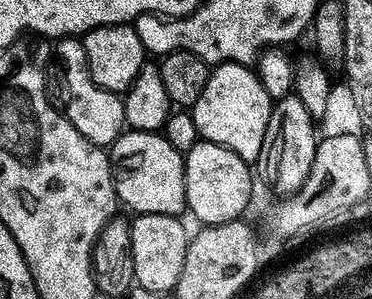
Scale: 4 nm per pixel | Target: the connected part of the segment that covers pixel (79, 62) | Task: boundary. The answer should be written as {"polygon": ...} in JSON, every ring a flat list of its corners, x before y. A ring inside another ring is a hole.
{"polygon":[[64,39,59,42,56,53,64,64,64,81,68,84,68,93,72,98,68,101,67,119,90,143,101,147,111,147,120,137,124,136,128,120,124,110,124,97,111,93,94,83,90,75,90,67,86,63,86,47,83,40]]}

